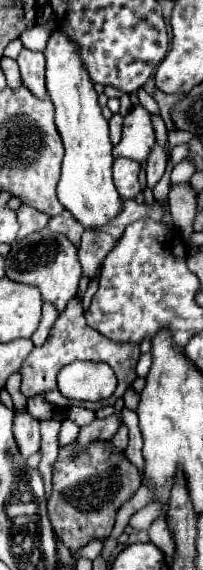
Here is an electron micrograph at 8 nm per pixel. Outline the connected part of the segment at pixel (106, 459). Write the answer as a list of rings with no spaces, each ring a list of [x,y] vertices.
[[[95,440],[91,442],[81,454],[75,452],[75,444],[61,446],[59,458],[55,462],[53,470],[53,490],[49,496],[49,518],[51,524],[61,538],[61,542],[71,550],[71,554],[77,554],[85,544],[89,544],[93,538],[105,538],[111,534],[117,510],[123,502],[127,502],[141,486],[141,474],[139,470],[125,458],[125,452],[115,450],[111,442]]]

